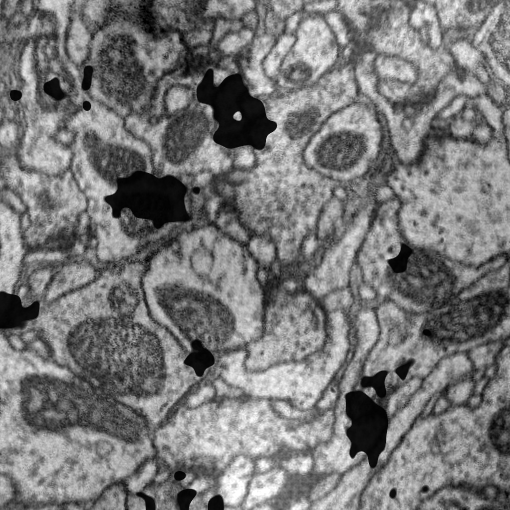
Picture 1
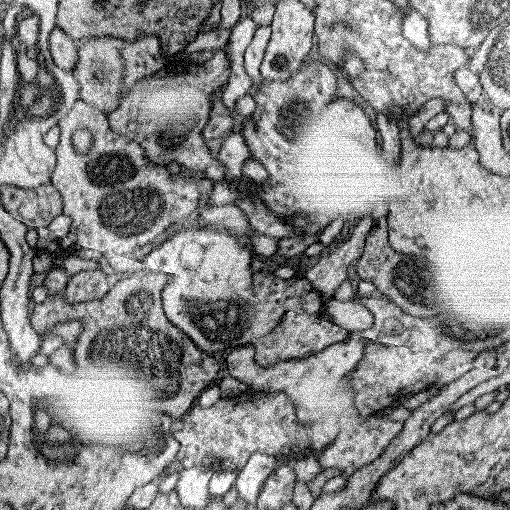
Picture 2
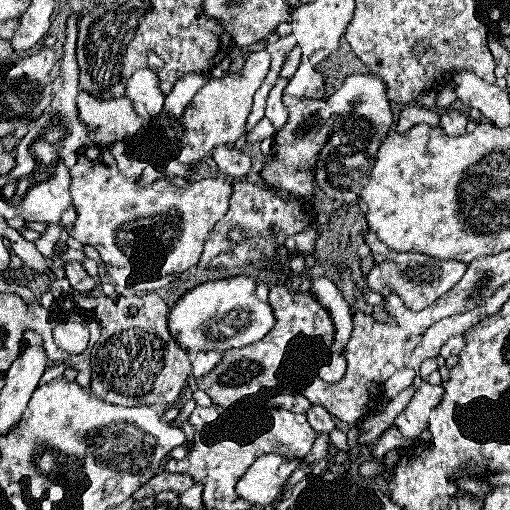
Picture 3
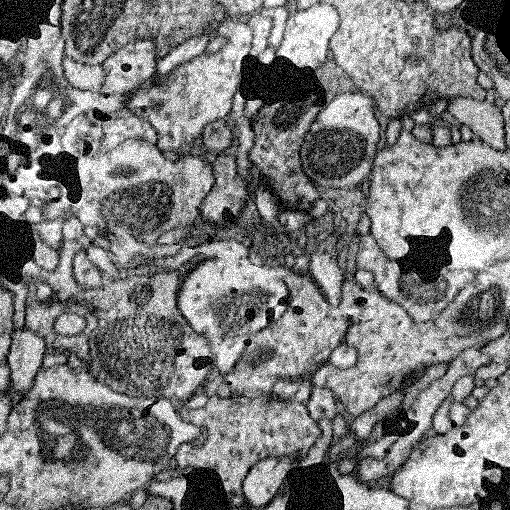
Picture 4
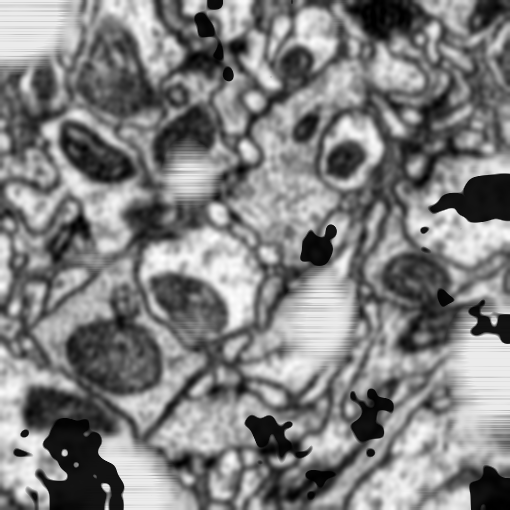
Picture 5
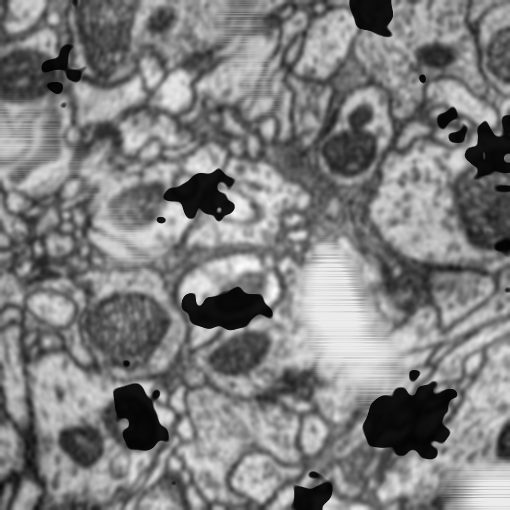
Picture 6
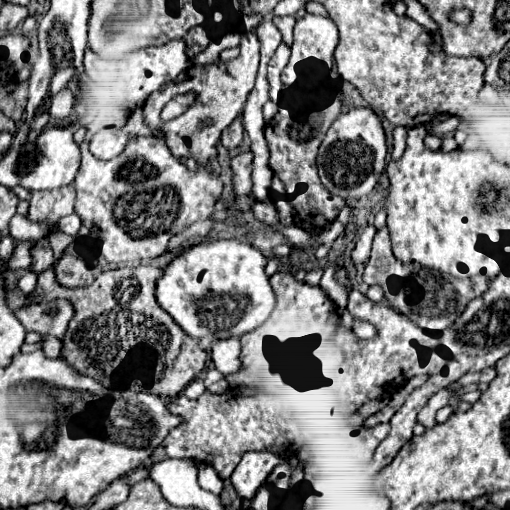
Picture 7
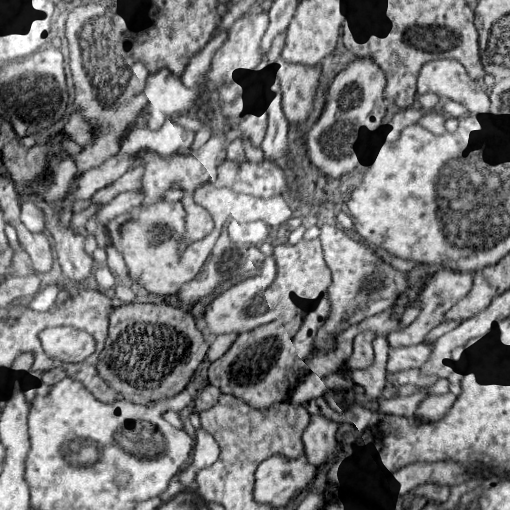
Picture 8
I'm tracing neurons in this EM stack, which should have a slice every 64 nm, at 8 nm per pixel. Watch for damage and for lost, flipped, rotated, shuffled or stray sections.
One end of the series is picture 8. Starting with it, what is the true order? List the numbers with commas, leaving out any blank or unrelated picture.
8, 6, 3, 4, 7, 2, 1, 5

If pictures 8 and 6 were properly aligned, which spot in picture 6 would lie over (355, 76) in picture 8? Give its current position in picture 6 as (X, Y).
(364, 94)

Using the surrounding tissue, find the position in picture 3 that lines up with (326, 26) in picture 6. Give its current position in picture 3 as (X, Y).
(315, 15)

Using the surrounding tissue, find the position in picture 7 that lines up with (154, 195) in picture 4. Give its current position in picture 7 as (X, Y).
(164, 196)

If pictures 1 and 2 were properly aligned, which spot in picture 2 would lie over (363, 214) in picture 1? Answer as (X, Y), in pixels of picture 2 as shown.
(363, 226)

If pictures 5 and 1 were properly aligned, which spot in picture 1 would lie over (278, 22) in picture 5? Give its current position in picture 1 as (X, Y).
(279, 34)

